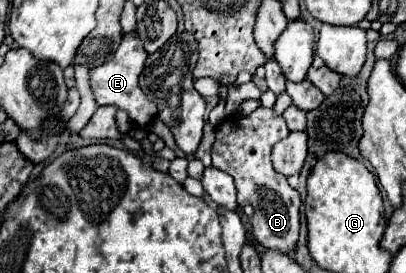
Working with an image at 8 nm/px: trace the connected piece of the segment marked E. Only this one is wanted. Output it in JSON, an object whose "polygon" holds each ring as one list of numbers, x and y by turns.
{"polygon":[[129,33,123,37,123,41,121,41,121,45,119,45,119,49,111,61,107,61,99,67,93,67,89,71,89,87,93,91,95,103,97,105,113,105,117,109,127,111,129,119,137,127,147,127,157,115,155,103,139,87,139,75,143,71,145,59,147,59,147,51,143,49,143,43,139,41,139,37,135,33]]}

